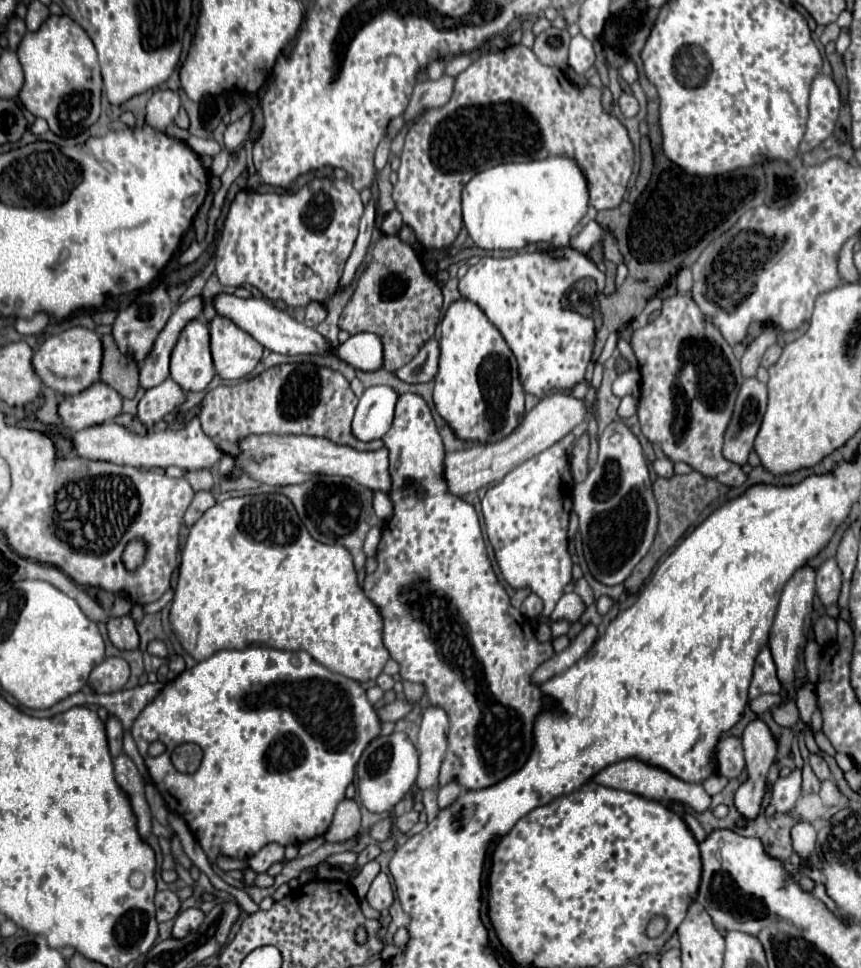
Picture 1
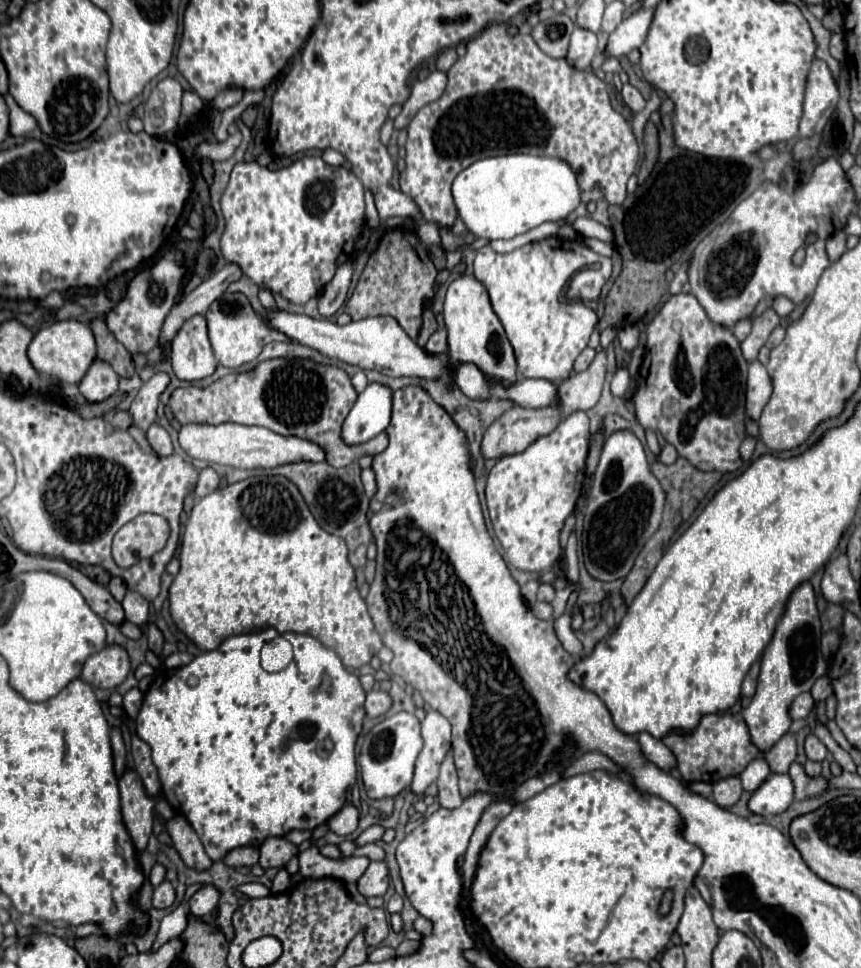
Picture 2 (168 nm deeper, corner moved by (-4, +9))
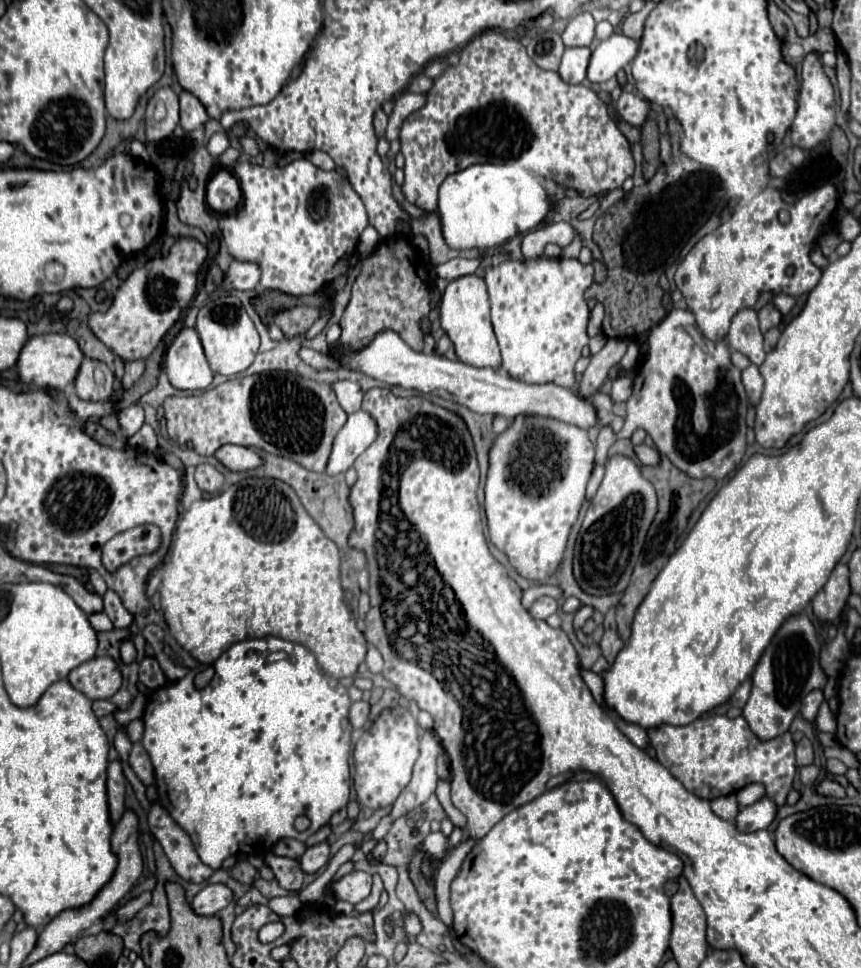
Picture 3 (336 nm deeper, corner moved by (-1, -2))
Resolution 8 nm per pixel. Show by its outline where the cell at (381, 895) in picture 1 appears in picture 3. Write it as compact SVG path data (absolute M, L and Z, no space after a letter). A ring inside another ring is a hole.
M352 871L342 879L330 883L330 891L334 899L348 901L352 905L366 899L370 895L370 887L372 887L372 875L364 871Z

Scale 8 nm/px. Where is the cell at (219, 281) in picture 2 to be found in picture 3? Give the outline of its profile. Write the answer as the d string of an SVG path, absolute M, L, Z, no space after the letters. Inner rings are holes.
M234 259L226 273L224 287L238 291L252 291L256 289L258 281L260 281L260 267L256 267L256 263L244 263Z

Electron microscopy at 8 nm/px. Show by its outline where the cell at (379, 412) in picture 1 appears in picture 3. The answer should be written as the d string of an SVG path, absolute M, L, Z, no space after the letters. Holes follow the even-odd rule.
M356 411L348 415L348 421L338 431L334 439L334 447L326 465L328 475L346 473L352 467L356 457L364 453L372 441L376 439L376 423L366 411Z

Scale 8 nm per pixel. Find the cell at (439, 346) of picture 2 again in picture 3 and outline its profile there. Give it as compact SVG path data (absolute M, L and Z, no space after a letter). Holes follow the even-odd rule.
M446 333L442 335L442 339L440 339L438 345L436 345L436 353L438 353L438 355L444 355L444 357L448 357L448 359L456 359L456 351L454 351L452 341L448 339Z

